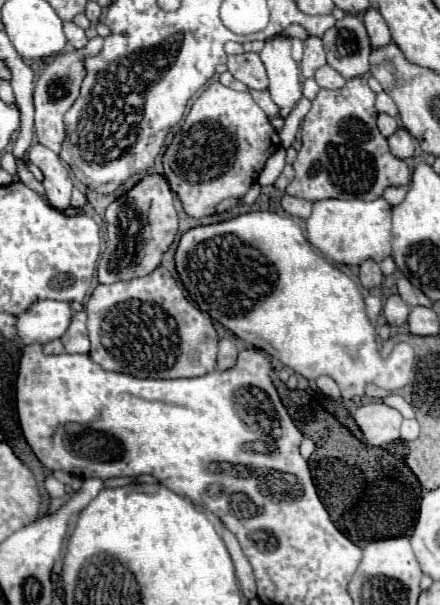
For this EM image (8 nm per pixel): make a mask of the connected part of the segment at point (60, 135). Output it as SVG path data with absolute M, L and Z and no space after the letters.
M95 36L95 38L91 38L87 42L85 48L59 54L51 64L47 64L47 68L43 70L43 74L39 76L39 80L35 84L35 94L33 94L33 98L35 98L35 136L37 136L39 144L47 146L55 154L59 154L61 144L67 138L63 116L73 106L73 102L79 98L81 82L83 82L83 78L87 74L85 60L89 56L97 56L101 52L101 48L103 48L103 38Z

